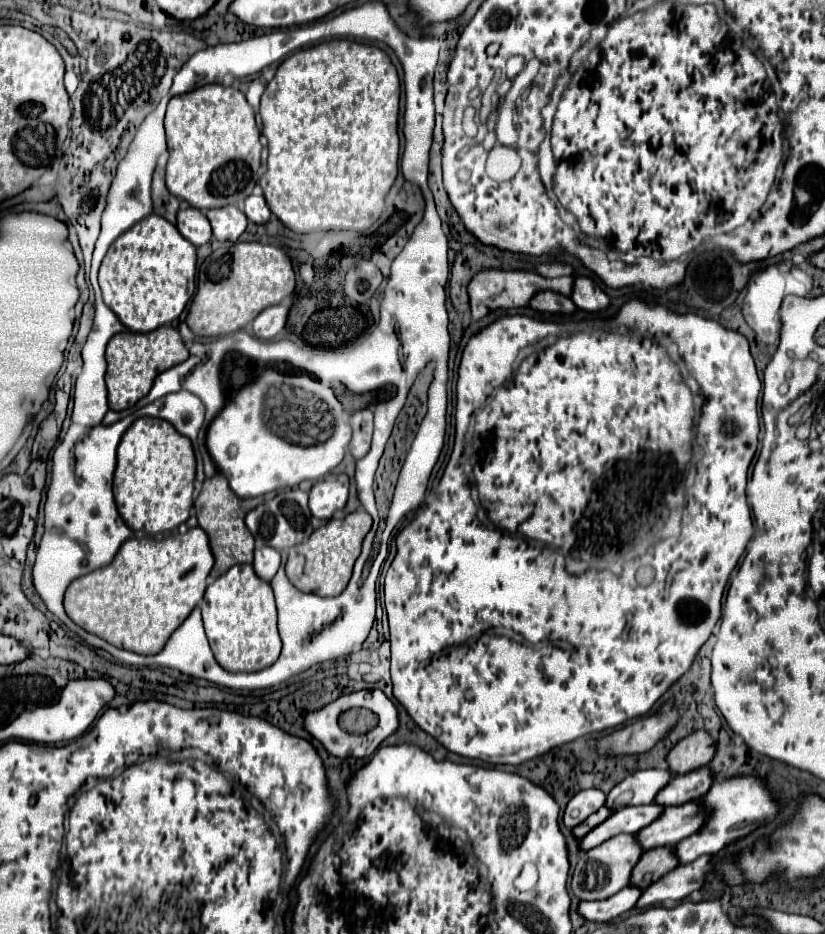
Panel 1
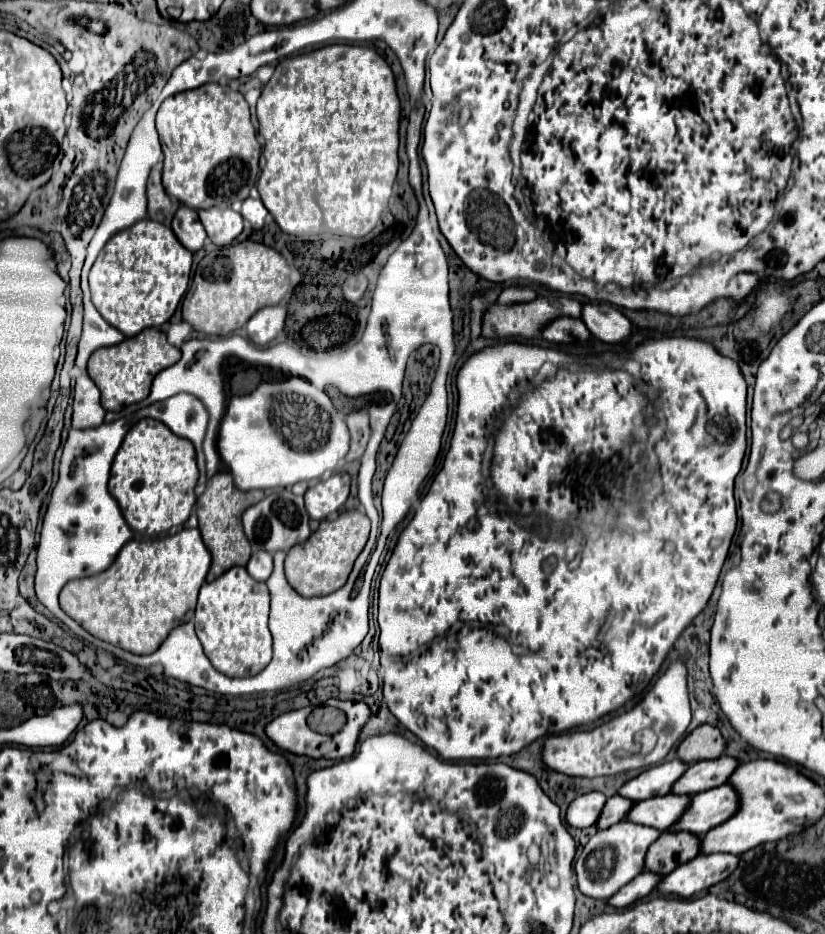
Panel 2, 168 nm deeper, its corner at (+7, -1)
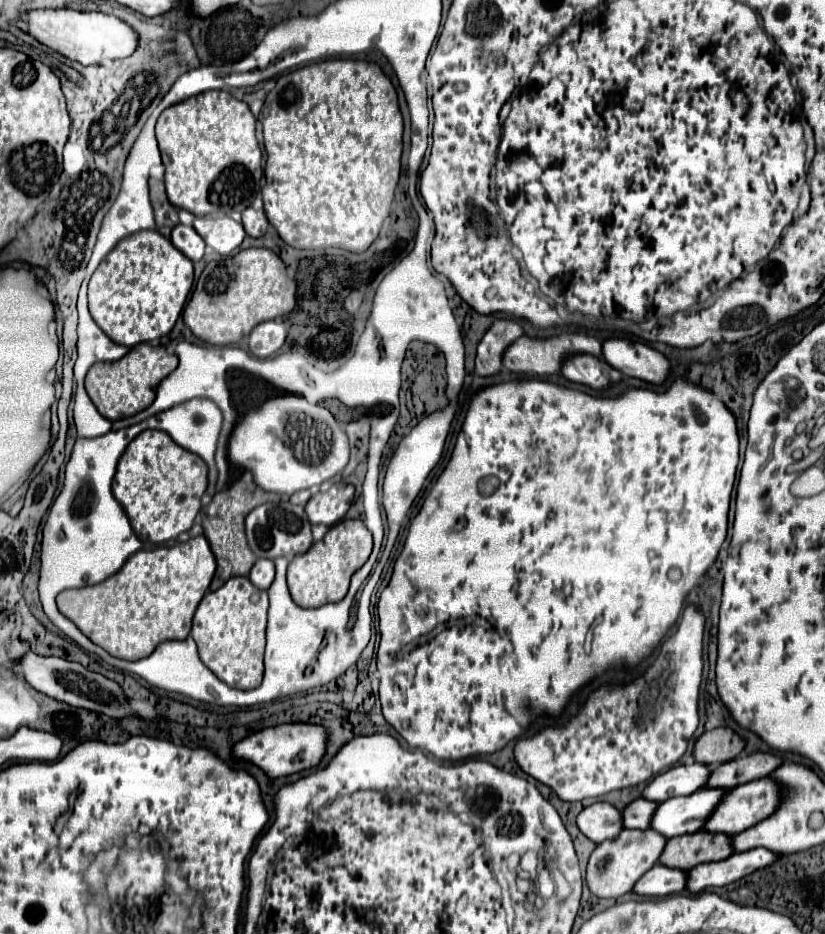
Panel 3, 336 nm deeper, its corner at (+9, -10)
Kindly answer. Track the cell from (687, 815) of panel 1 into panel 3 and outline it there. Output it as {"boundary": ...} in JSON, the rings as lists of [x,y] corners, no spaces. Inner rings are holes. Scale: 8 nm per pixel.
{"boundary":[[[770,777],[738,785],[738,787],[728,789],[724,793],[724,797],[720,799],[720,803],[716,805],[716,811],[712,811],[712,815],[706,819],[706,823],[704,823],[702,829],[714,831],[714,833],[736,835],[736,833],[740,833],[740,831],[744,831],[744,829],[760,823],[768,815],[772,815],[772,811],[776,809],[778,801],[780,801],[780,787]]]}

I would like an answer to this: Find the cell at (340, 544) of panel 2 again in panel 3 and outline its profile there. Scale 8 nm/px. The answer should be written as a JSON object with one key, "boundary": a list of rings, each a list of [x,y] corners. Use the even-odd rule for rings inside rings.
{"boundary":[[[342,519],[332,525],[322,541],[314,543],[306,555],[296,555],[288,565],[288,589],[296,605],[320,607],[336,603],[348,593],[352,573],[366,563],[372,553],[372,535],[360,519]]]}

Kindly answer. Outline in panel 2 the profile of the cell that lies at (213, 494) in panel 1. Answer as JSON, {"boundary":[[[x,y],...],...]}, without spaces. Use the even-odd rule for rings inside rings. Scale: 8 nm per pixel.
{"boundary":[[[216,474],[214,478],[208,480],[204,494],[198,498],[198,522],[200,522],[198,528],[204,538],[204,544],[212,554],[212,568],[206,578],[208,582],[216,580],[232,566],[246,566],[246,562],[250,560],[252,552],[250,552],[250,542],[242,530],[242,514],[248,506],[260,502],[262,498],[264,498],[262,490],[250,490],[250,492],[238,490],[230,474]]]}

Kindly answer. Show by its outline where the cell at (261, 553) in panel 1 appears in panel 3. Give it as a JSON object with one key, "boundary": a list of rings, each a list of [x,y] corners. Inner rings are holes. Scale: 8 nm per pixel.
{"boundary":[[[258,559],[248,575],[248,579],[258,587],[258,589],[268,589],[274,581],[274,563],[270,559]]]}

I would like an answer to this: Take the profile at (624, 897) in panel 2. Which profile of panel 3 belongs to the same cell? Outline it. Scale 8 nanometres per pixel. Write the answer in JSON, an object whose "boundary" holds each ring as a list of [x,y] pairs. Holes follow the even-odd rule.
{"boundary":[[[654,865],[638,883],[634,885],[634,893],[642,897],[668,897],[680,893],[686,885],[686,873],[680,869],[670,869],[664,865]]]}

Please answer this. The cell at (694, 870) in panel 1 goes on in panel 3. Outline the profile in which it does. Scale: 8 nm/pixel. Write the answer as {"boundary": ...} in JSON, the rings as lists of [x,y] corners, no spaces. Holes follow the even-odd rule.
{"boundary":[[[758,847],[752,851],[734,853],[724,861],[702,863],[688,871],[686,889],[690,893],[702,893],[708,887],[724,887],[728,883],[742,879],[744,875],[750,875],[756,869],[770,865],[774,859],[776,859],[776,855],[772,851]]]}

